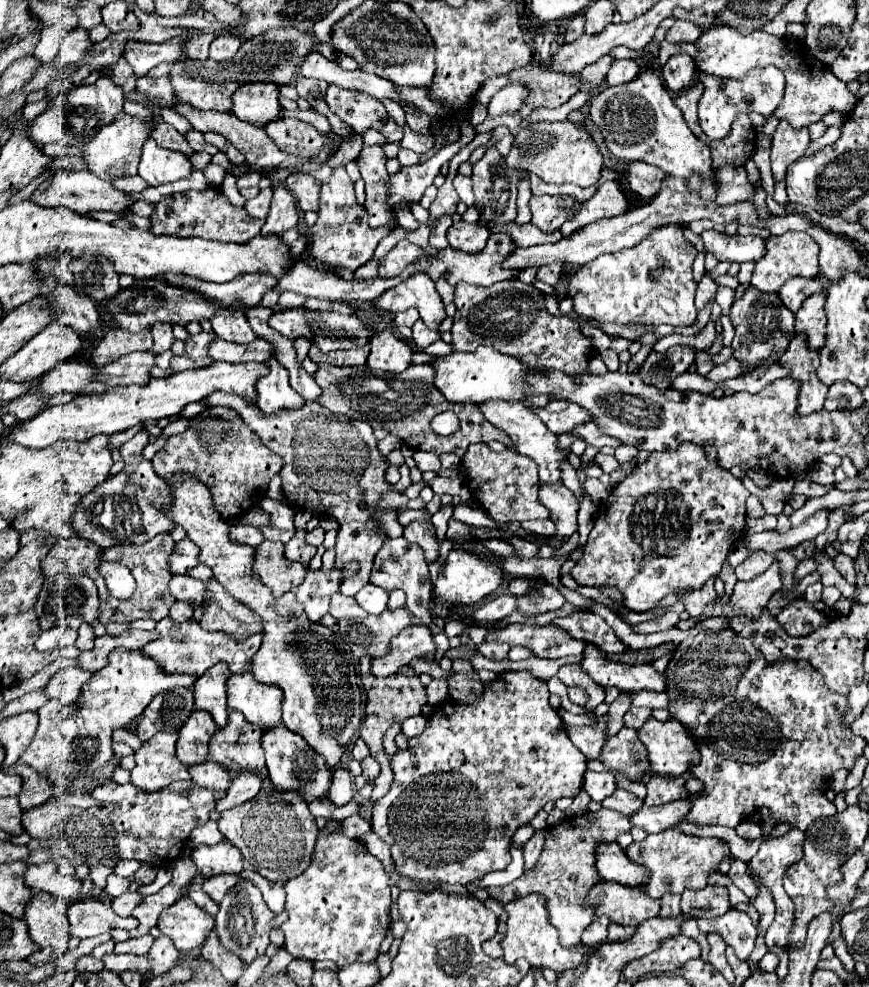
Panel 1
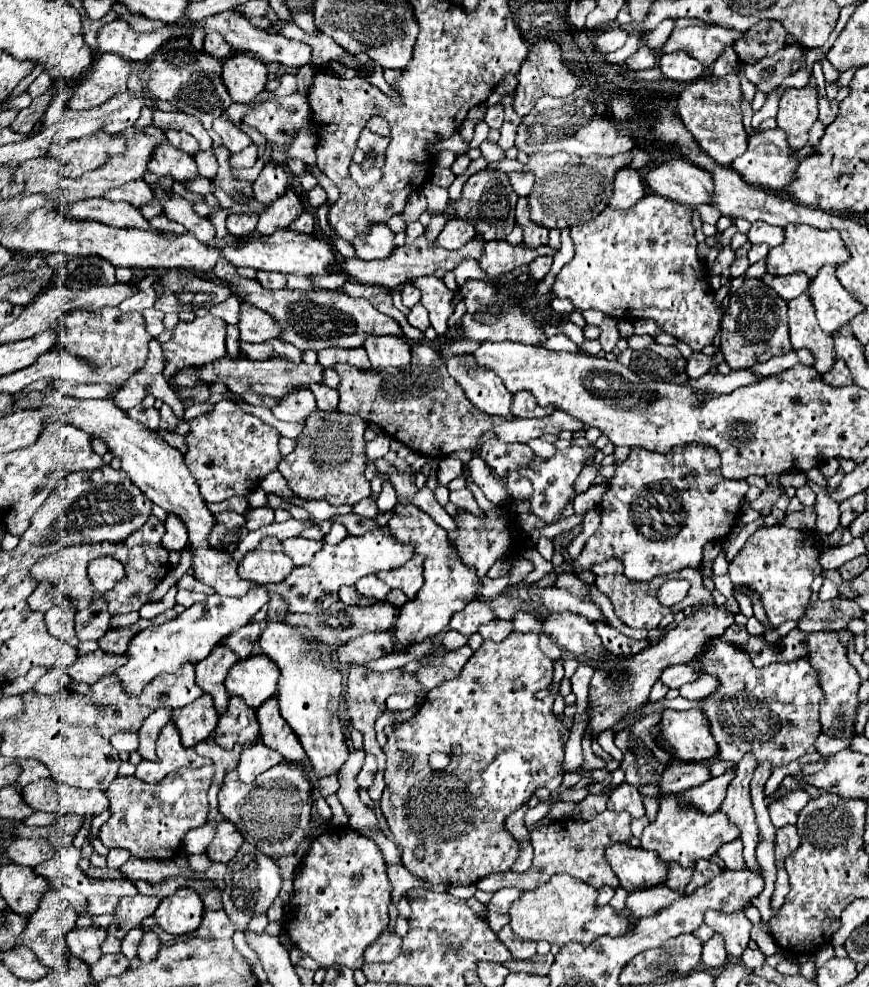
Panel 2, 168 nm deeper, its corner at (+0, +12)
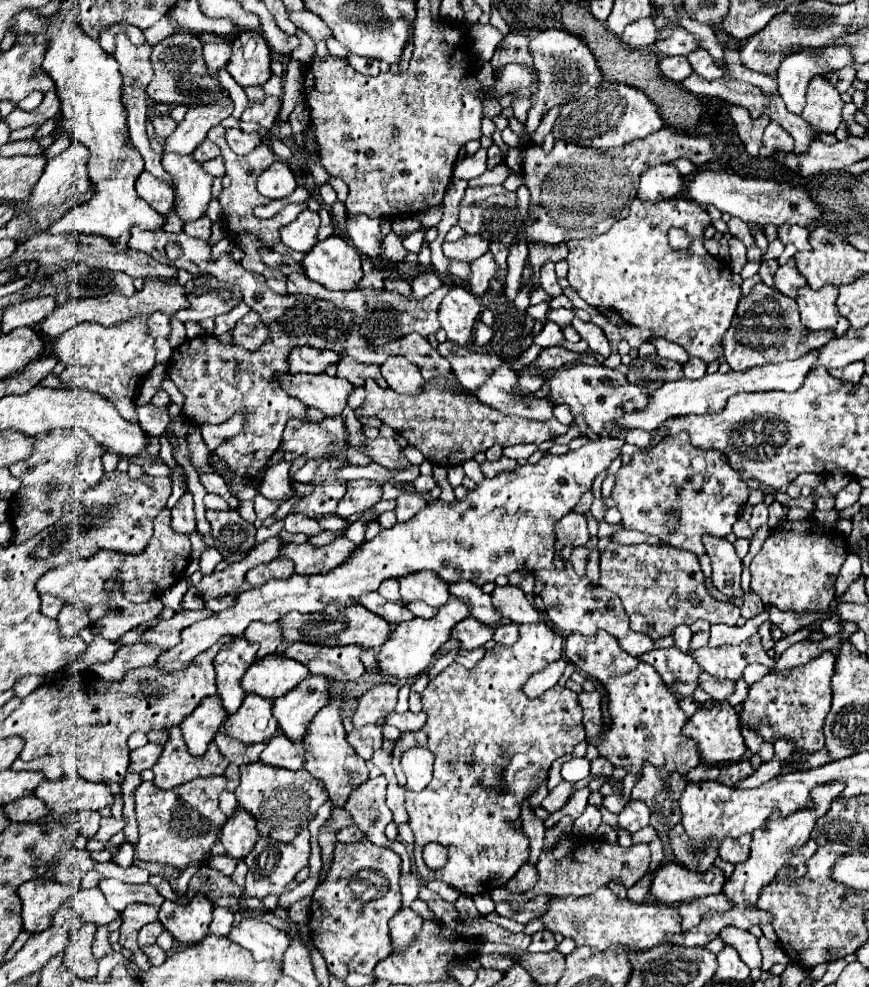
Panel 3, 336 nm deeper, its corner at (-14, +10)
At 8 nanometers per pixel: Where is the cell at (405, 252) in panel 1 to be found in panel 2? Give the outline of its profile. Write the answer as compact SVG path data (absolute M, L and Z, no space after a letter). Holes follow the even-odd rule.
M372 223L370 231L362 237L356 237L350 241L350 245L356 251L356 257L360 259L384 259L394 251L394 233L388 229L386 223Z

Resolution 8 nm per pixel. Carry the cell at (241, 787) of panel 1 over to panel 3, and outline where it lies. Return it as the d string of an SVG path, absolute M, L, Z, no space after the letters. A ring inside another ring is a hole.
M276 735L266 743L266 749L260 753L260 761L266 765L276 765L286 769L302 769L304 765L296 749L296 743L292 743L284 735Z

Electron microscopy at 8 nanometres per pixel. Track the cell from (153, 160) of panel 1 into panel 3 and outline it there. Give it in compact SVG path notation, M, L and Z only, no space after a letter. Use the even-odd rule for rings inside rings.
M166 153L162 157L164 169L172 175L176 187L176 213L182 221L200 219L212 199L210 187L214 177L204 171L204 167L194 161L192 155Z

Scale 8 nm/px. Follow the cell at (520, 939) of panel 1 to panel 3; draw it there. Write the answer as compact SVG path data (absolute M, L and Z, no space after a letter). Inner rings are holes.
M600 887L586 897L552 897L546 911L538 917L544 929L574 939L576 945L590 945L600 951L622 945L626 949L650 949L666 941L670 933L682 933L680 917L672 905L666 903L640 903L634 905L628 899L618 899L608 887Z

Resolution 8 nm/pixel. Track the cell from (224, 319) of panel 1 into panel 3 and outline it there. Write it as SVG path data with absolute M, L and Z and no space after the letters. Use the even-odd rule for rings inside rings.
M238 303L232 311L224 313L224 315L218 315L214 321L216 321L216 327L214 327L214 335L222 335L226 331L230 331L250 309L244 305L244 303Z

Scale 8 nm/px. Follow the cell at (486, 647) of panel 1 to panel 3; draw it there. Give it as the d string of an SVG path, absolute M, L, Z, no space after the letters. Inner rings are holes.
M508 623L508 625L502 625L502 627L496 629L494 641L502 643L502 645L512 645L512 643L518 641L518 635L520 635L520 625L518 623Z

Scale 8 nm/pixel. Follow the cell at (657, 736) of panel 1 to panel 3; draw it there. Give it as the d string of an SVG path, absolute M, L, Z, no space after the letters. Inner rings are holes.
M722 701L720 705L716 705L714 709L698 709L686 723L684 727L684 737L692 739L700 751L700 757L702 757L702 763L708 763L708 765L726 765L726 763L732 763L732 761L738 761L744 751L746 751L746 745L744 745L744 739L740 735L740 723L738 723L738 713L736 709Z

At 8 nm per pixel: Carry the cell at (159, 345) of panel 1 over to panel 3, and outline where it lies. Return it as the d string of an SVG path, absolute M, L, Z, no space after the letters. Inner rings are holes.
M154 313L148 319L148 331L152 337L168 337L170 335L170 317L164 317L164 313Z

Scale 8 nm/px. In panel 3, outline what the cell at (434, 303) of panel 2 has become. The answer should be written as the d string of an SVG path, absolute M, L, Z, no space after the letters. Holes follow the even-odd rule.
M454 285L442 299L438 309L438 321L448 333L448 339L466 347L472 341L474 325L480 317L478 299L468 289Z

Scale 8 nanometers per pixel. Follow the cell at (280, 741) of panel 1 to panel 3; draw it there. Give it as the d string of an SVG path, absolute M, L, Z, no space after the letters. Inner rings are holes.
M310 675L292 693L274 701L274 717L282 733L290 741L304 741L306 729L316 711L320 711L330 695L330 679Z

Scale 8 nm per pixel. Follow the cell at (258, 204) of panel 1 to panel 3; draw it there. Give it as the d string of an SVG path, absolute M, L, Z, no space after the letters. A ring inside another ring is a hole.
M274 161L258 179L258 191L270 199L284 199L296 187L296 177L286 161Z

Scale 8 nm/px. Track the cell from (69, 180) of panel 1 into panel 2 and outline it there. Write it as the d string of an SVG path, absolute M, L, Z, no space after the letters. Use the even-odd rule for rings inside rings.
M136 179L136 181L120 185L118 189L110 189L106 193L106 199L126 201L126 203L130 203L134 207L142 207L142 205L148 205L154 199L154 193L150 191L150 187L148 187L148 183L144 179Z

